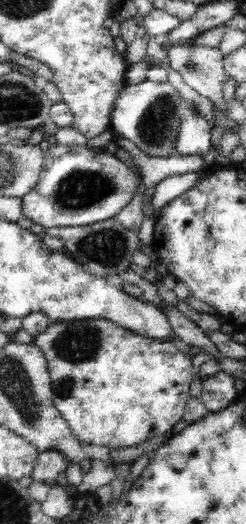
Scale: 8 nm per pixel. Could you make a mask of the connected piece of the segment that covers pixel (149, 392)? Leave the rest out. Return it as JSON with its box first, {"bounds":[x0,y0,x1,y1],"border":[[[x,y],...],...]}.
{"bounds":[33,320,196,448],"border":[[[86,320],[70,324],[50,322],[46,331],[34,336],[33,345],[40,347],[48,361],[55,407],[64,416],[77,443],[107,448],[142,446],[144,441],[171,431],[186,412],[196,368],[191,357],[178,351],[172,343],[134,334],[112,321]]]}

